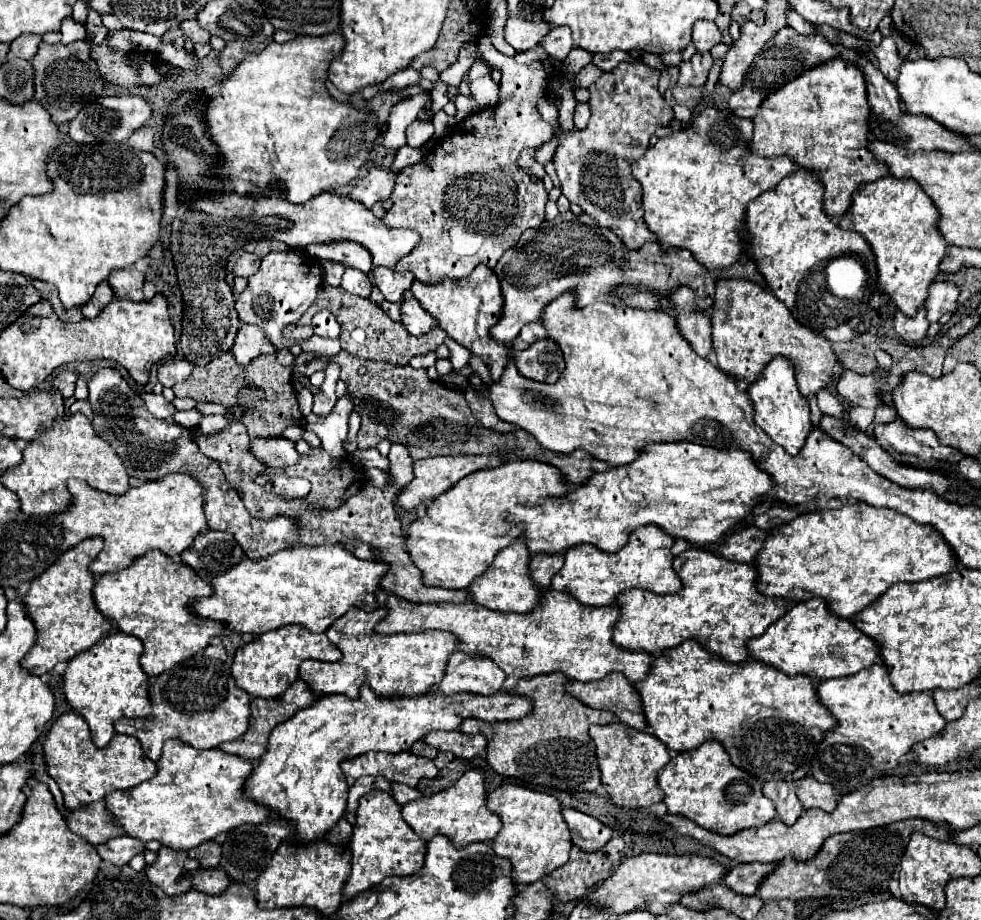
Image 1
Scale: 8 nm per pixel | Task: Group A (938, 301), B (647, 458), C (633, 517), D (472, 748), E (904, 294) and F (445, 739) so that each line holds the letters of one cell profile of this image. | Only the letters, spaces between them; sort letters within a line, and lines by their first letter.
A
B C
D F
E

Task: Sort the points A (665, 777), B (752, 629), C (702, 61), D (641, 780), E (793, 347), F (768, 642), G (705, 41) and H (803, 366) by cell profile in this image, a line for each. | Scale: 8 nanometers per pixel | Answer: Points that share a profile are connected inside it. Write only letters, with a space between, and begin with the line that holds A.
A
B
C
D
E H
F
G

